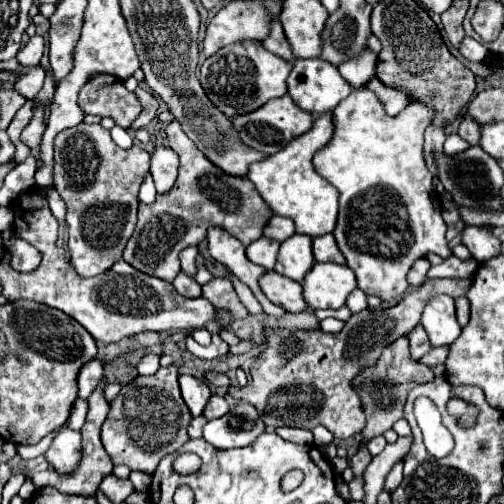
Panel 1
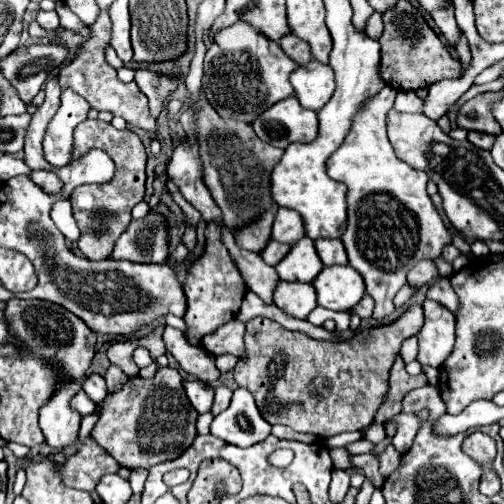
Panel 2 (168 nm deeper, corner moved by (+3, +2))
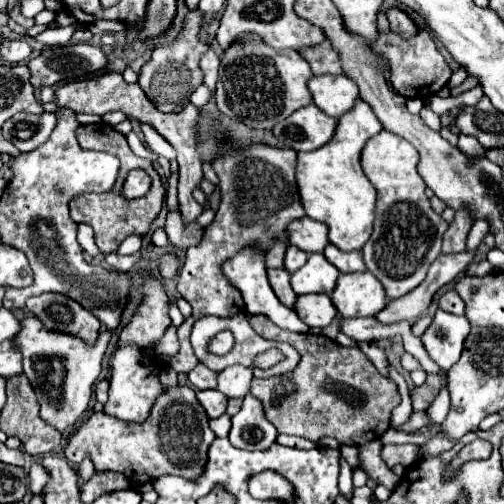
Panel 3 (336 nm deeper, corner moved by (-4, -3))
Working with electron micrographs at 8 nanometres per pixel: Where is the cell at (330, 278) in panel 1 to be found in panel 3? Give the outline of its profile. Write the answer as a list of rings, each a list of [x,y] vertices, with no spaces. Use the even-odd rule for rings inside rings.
[[[370,271],[342,273],[330,297],[344,317],[374,317],[388,303],[382,283]]]

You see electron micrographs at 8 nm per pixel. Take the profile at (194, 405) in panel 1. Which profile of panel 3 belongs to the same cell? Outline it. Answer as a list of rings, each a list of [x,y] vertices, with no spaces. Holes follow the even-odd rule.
[[[212,389],[212,391],[196,391],[196,395],[198,395],[198,401],[206,409],[206,413],[208,413],[210,419],[220,417],[226,411],[228,397],[224,393],[220,393],[218,389]]]

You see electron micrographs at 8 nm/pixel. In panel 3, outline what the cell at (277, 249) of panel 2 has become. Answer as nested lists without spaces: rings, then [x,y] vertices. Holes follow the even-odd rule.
[[[288,245],[286,257],[284,257],[284,267],[286,267],[288,273],[294,273],[294,271],[298,271],[298,269],[306,263],[306,259],[308,259],[308,253],[300,251],[300,249],[294,247],[294,245]]]

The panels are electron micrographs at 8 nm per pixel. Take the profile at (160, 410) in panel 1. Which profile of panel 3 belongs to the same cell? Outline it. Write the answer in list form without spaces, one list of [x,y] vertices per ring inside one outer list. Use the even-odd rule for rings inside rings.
[[[172,387],[160,393],[152,413],[144,423],[120,421],[108,413],[92,413],[92,417],[72,435],[66,447],[66,459],[80,463],[86,455],[92,457],[94,467],[100,471],[112,469],[130,479],[130,485],[142,485],[162,475],[180,475],[194,479],[202,473],[206,453],[214,433],[208,427],[208,415],[198,403],[190,387]]]

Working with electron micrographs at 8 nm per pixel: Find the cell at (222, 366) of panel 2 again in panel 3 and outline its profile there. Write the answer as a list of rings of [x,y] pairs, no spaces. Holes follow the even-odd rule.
[[[230,365],[224,371],[218,373],[218,389],[226,397],[244,397],[248,393],[250,381],[252,381],[252,371],[242,365]]]

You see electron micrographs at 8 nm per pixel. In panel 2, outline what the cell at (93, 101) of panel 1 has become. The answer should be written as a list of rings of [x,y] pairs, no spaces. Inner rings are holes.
[[[99,14],[99,18],[93,22],[93,26],[89,26],[89,30],[91,30],[91,38],[83,44],[83,48],[77,54],[77,58],[69,66],[61,68],[61,72],[57,74],[57,82],[59,82],[61,90],[71,88],[79,96],[83,96],[91,104],[91,108],[109,110],[115,116],[125,118],[125,122],[135,126],[135,128],[141,128],[141,130],[147,130],[147,132],[155,132],[157,118],[151,116],[151,112],[149,112],[147,96],[137,88],[135,82],[123,84],[117,78],[117,70],[109,66],[109,62],[105,60],[105,48],[109,46],[109,42],[105,44],[101,40],[111,40],[111,20],[109,20],[109,16],[107,14]]]

